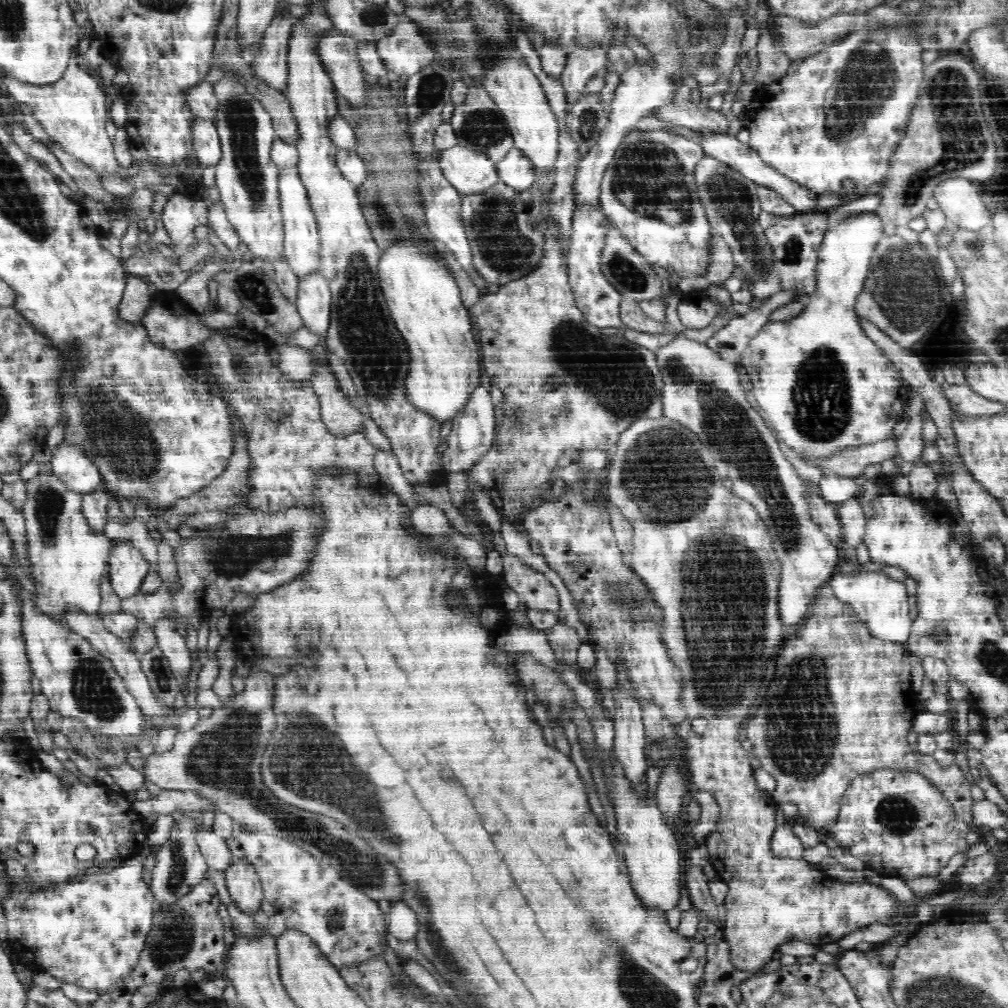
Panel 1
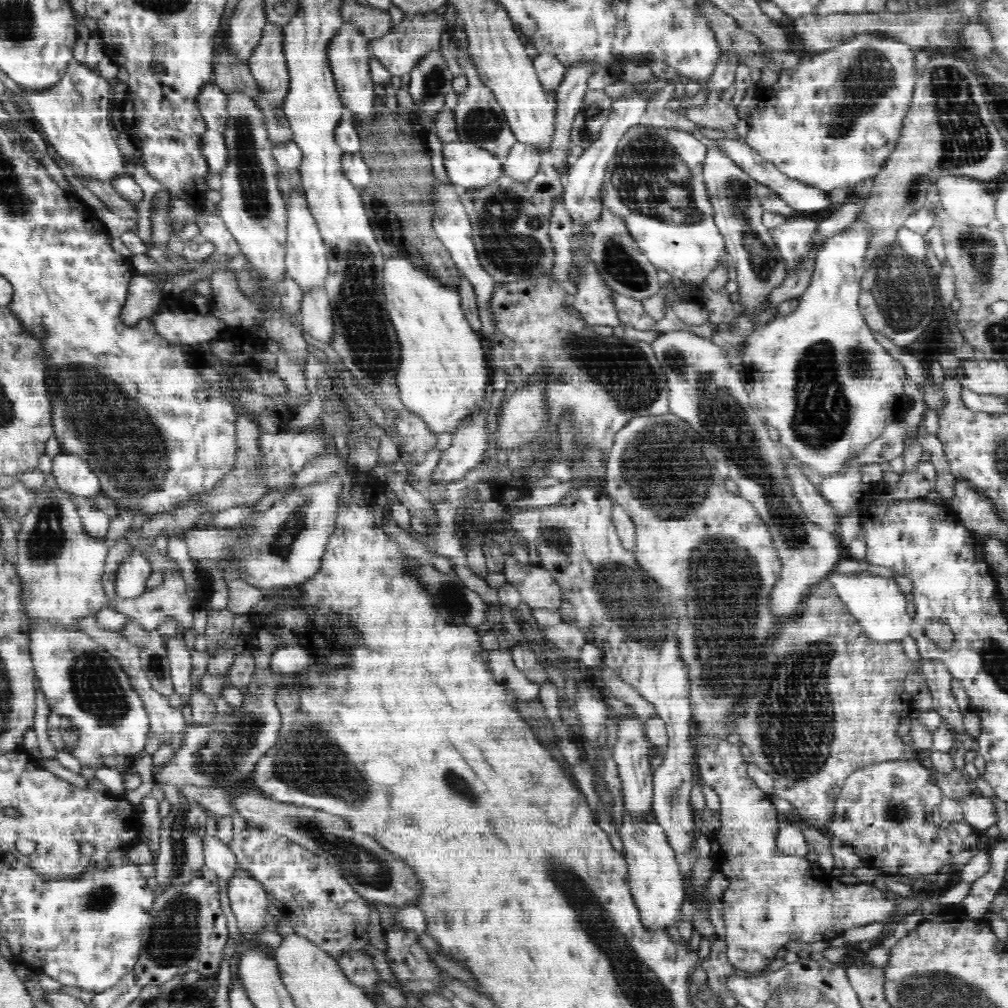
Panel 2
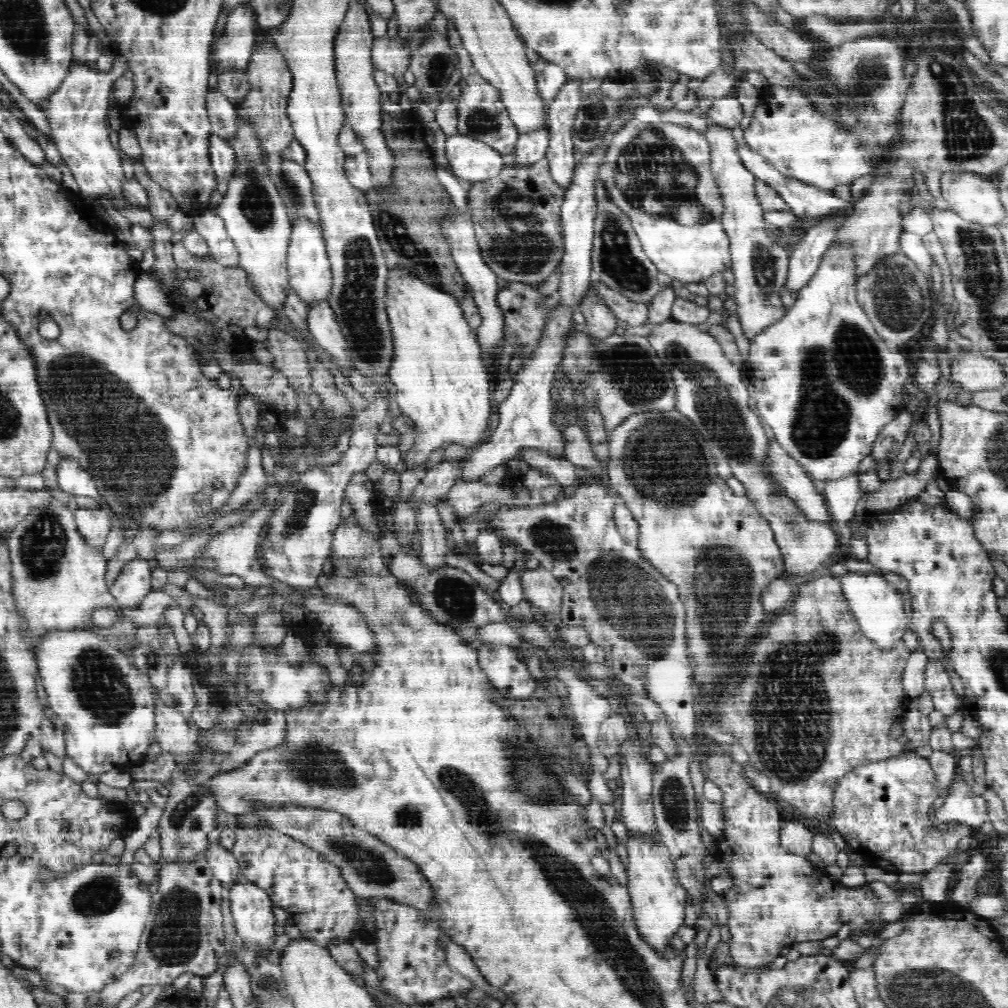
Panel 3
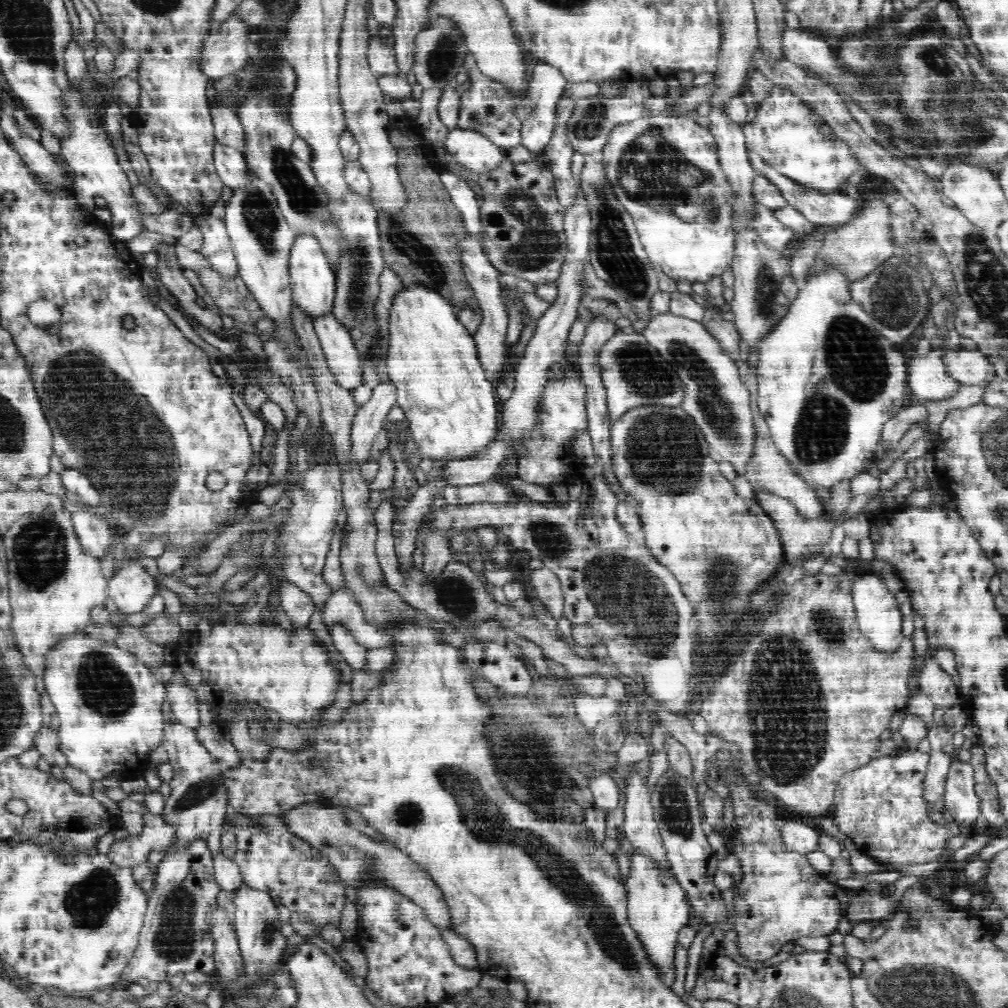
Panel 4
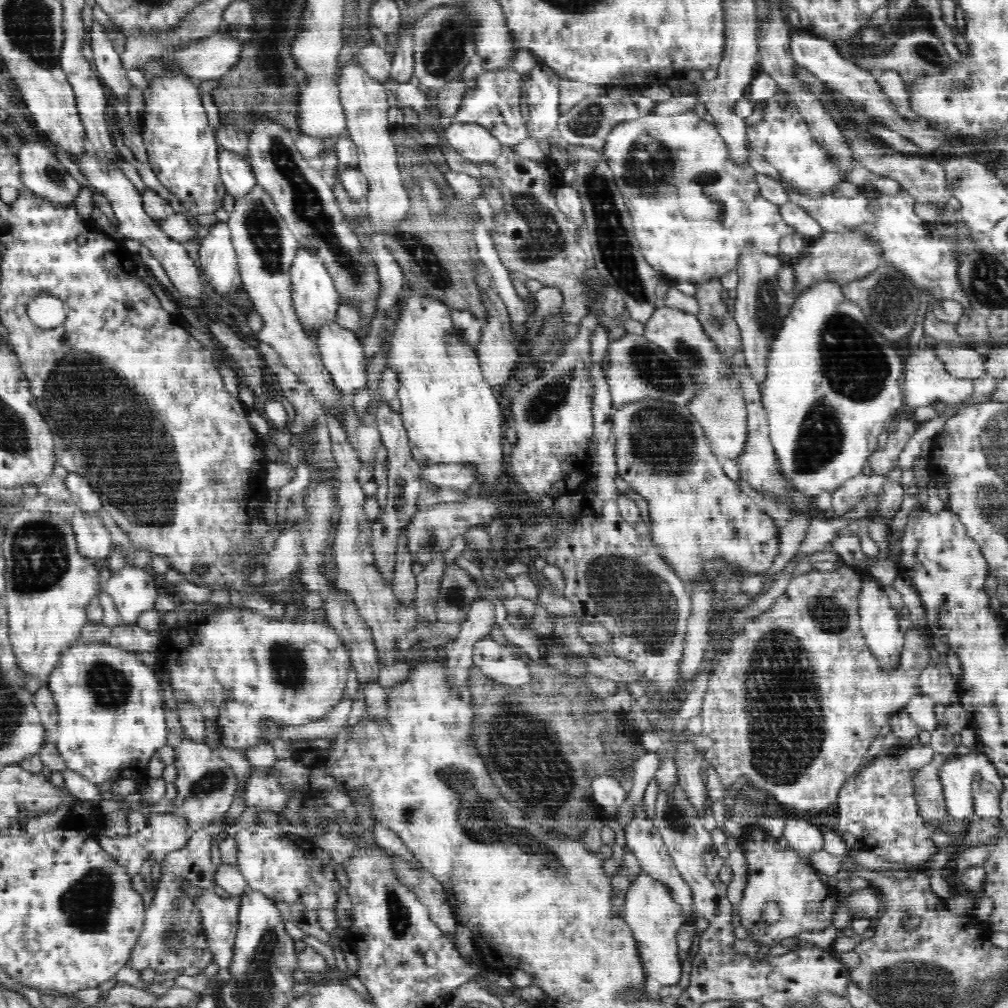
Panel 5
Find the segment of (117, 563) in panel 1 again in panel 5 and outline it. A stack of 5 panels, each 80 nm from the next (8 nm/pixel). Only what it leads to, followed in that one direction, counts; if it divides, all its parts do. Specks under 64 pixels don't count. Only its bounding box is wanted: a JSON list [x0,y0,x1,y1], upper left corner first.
[103,564,159,624]

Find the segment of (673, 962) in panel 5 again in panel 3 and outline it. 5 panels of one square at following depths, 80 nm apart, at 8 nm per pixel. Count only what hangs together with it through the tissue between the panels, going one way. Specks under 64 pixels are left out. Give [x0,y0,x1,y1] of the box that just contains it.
[626,832,688,956]

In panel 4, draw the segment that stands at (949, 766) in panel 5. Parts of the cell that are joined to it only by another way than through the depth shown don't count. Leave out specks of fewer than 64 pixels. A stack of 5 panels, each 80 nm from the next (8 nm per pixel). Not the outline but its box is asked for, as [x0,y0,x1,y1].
[930,760,982,826]

